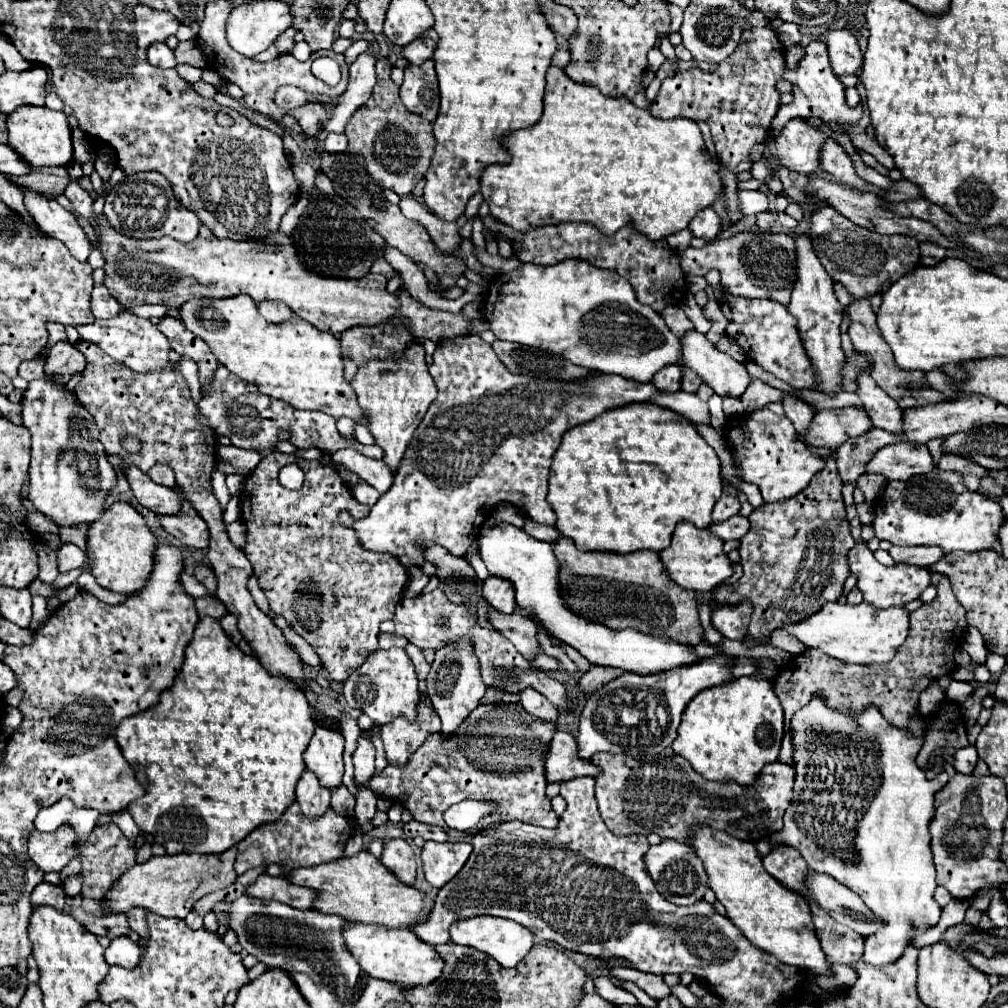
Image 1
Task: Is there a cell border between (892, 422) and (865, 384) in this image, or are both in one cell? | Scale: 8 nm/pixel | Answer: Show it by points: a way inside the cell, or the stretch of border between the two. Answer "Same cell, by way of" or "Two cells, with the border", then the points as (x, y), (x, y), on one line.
Same cell, by way of (889, 425)

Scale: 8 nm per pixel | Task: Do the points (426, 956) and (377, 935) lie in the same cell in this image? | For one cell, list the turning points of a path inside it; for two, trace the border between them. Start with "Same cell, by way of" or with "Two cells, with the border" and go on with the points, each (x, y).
Same cell, by way of (402, 947)

